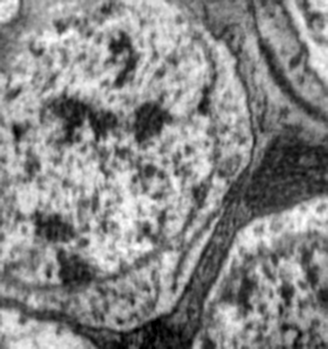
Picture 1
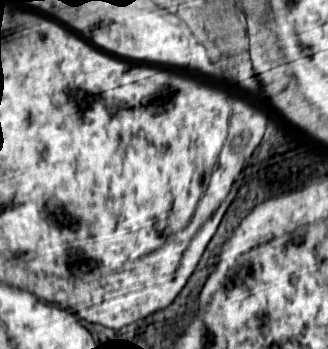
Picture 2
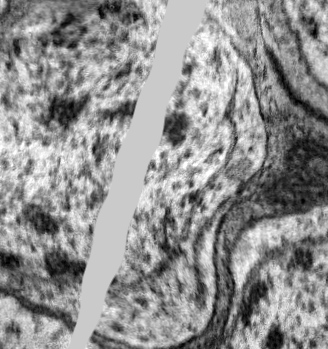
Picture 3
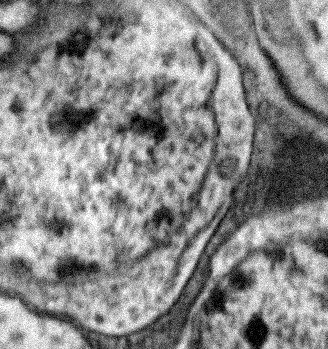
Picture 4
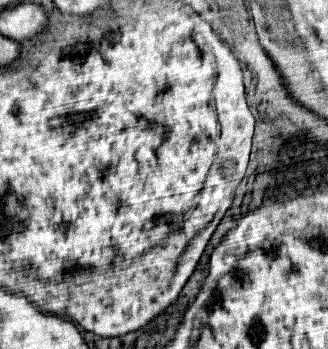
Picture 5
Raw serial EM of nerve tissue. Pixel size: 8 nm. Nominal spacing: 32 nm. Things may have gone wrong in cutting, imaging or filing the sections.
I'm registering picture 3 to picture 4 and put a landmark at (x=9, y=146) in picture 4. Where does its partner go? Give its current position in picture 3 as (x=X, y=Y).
(x=5, y=143)

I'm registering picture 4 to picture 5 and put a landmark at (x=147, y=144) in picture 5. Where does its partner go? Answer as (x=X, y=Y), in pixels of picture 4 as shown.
(x=143, y=145)

